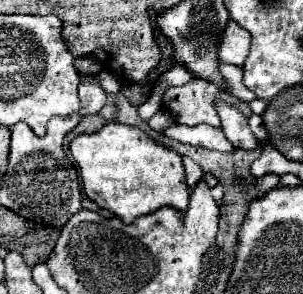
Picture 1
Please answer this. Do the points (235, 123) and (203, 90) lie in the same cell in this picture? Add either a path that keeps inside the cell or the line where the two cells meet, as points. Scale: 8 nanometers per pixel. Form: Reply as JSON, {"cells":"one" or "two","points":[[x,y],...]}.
{"cells":"two","points":[[221,127],[221,119],[218,115],[218,110],[215,108],[217,102],[239,108],[242,115],[249,118]]}

